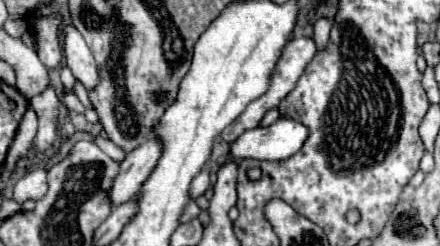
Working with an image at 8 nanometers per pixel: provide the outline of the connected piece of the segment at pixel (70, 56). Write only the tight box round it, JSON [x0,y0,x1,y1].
[64,26,100,90]

